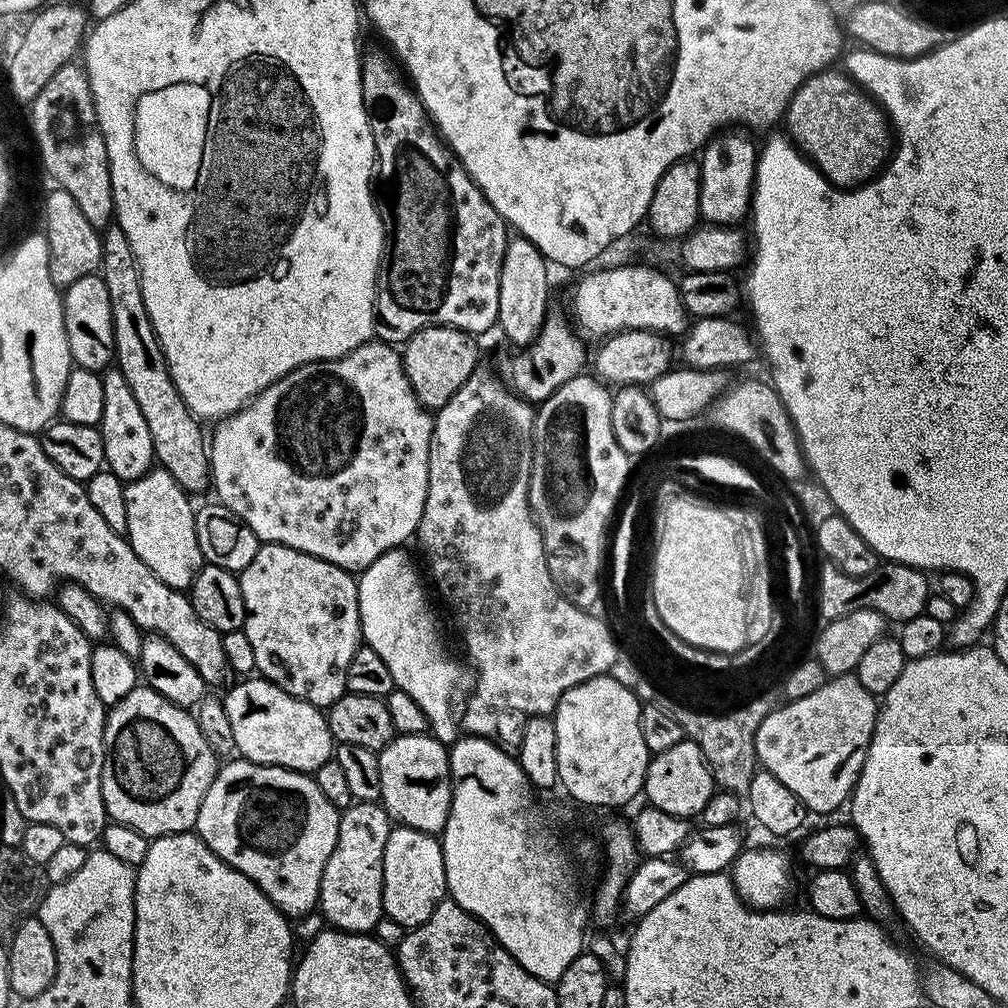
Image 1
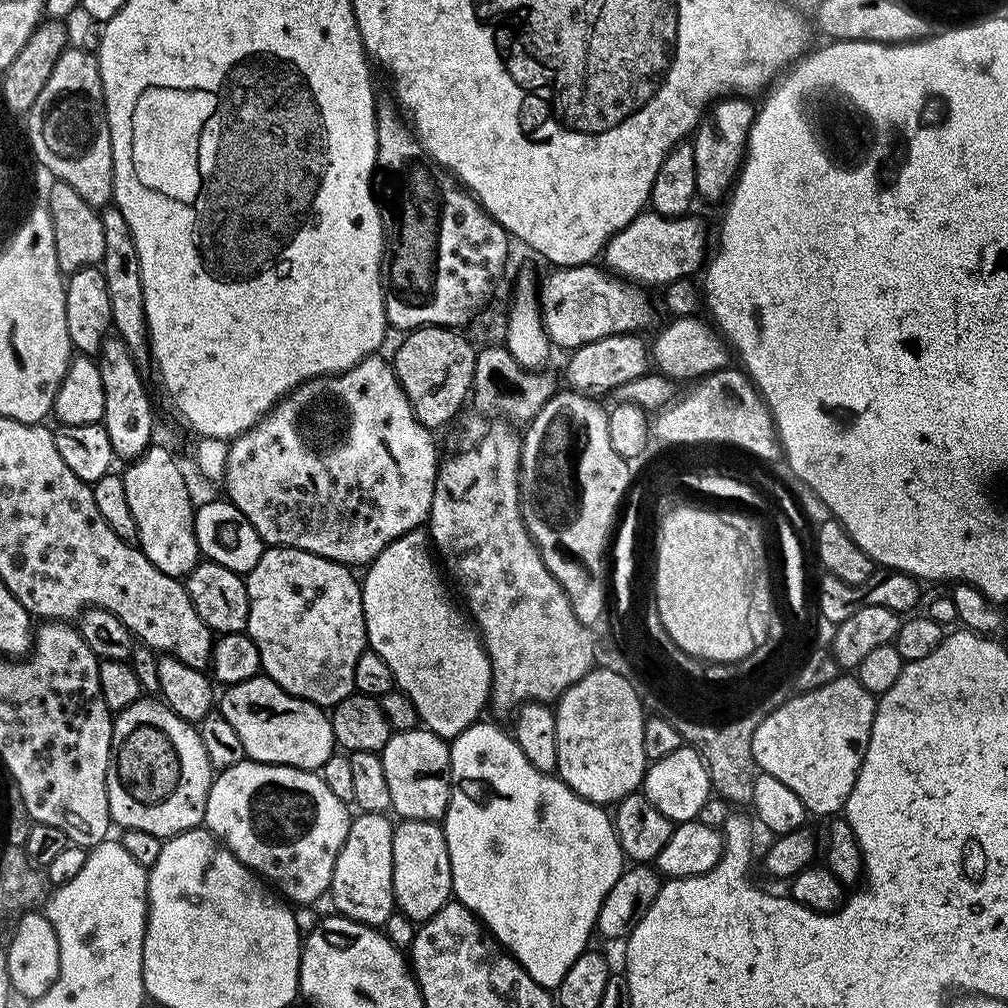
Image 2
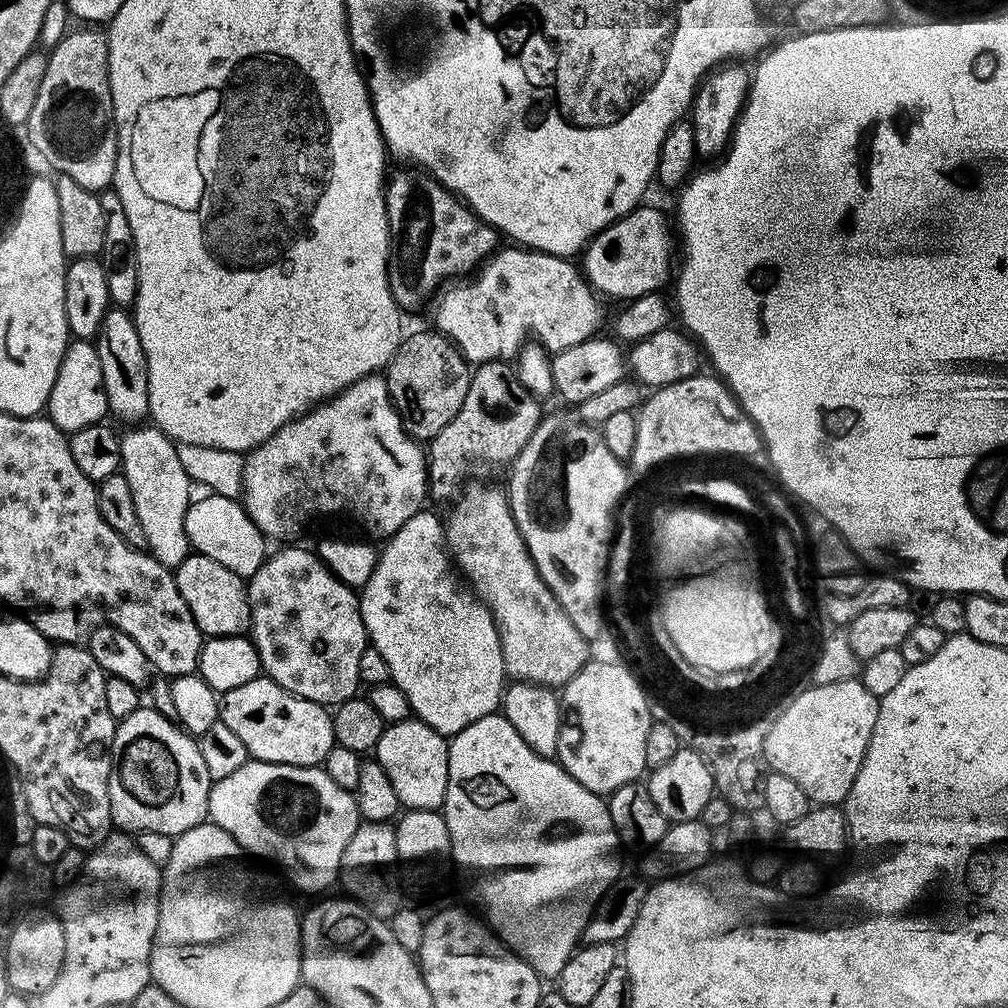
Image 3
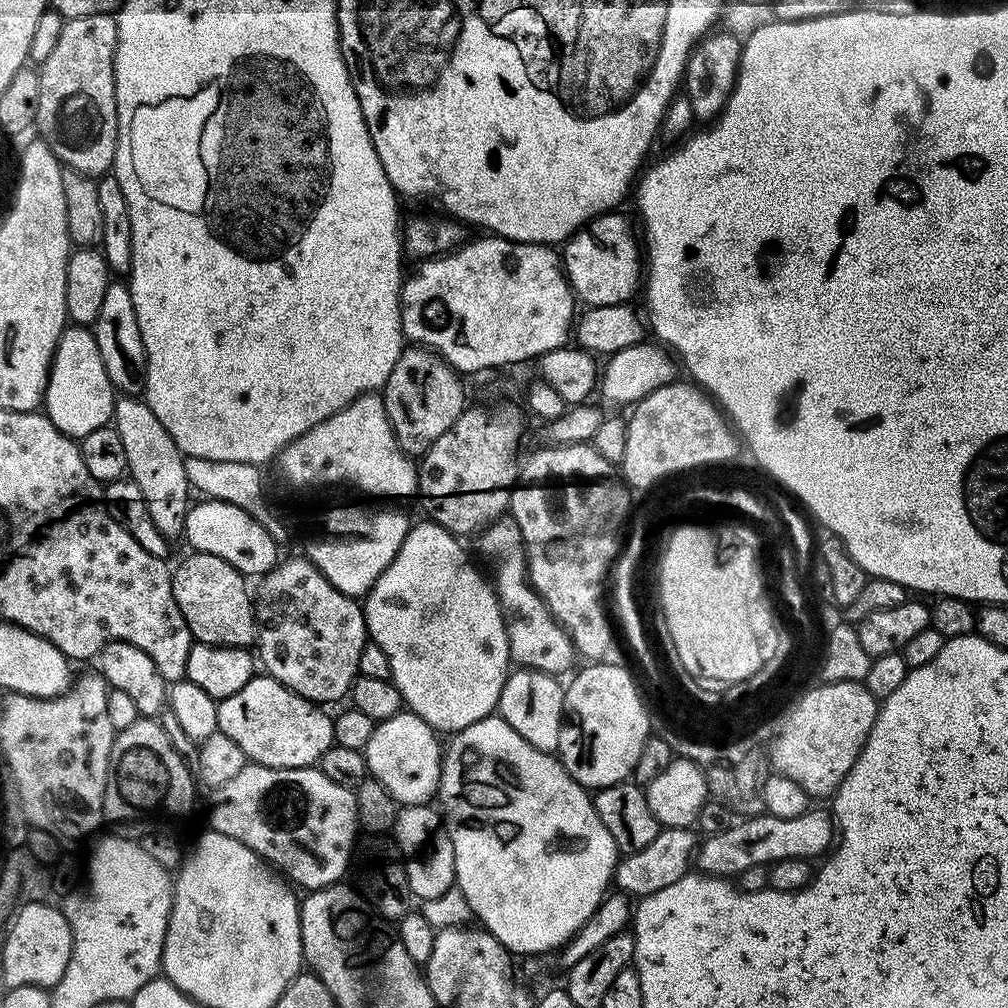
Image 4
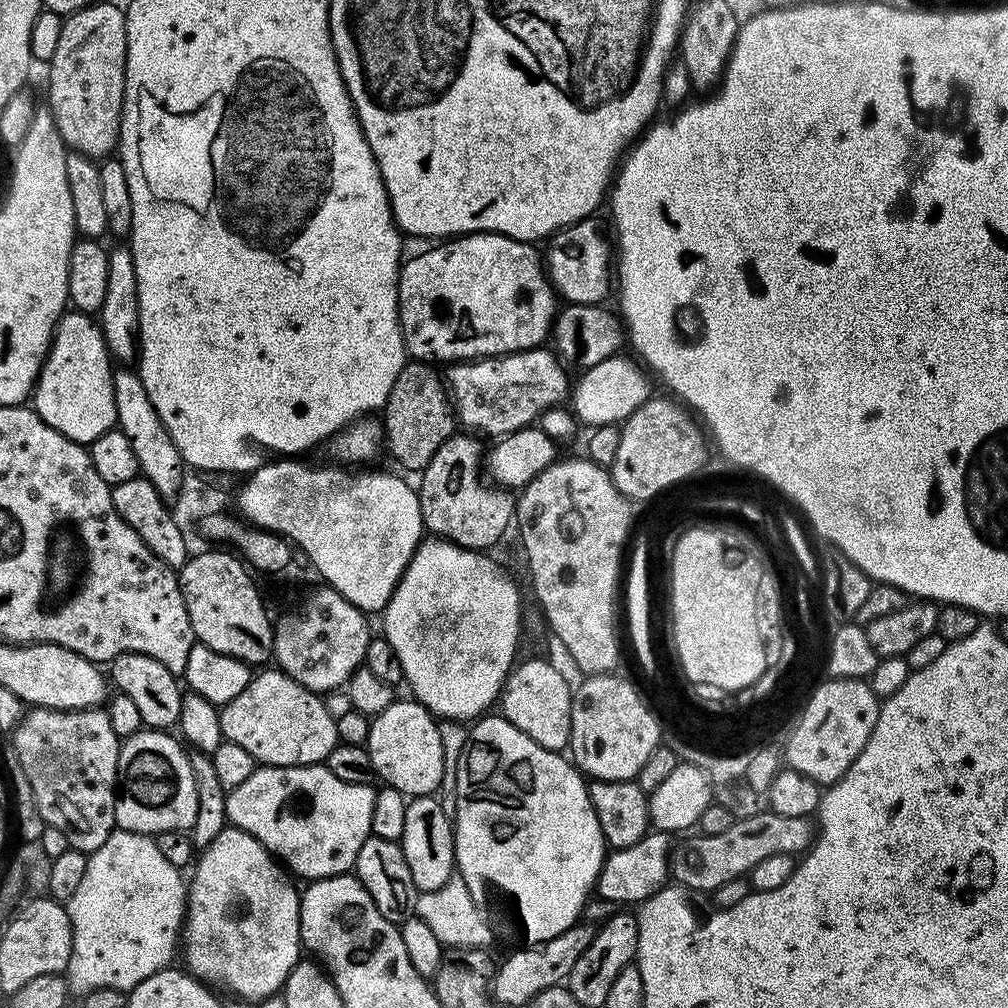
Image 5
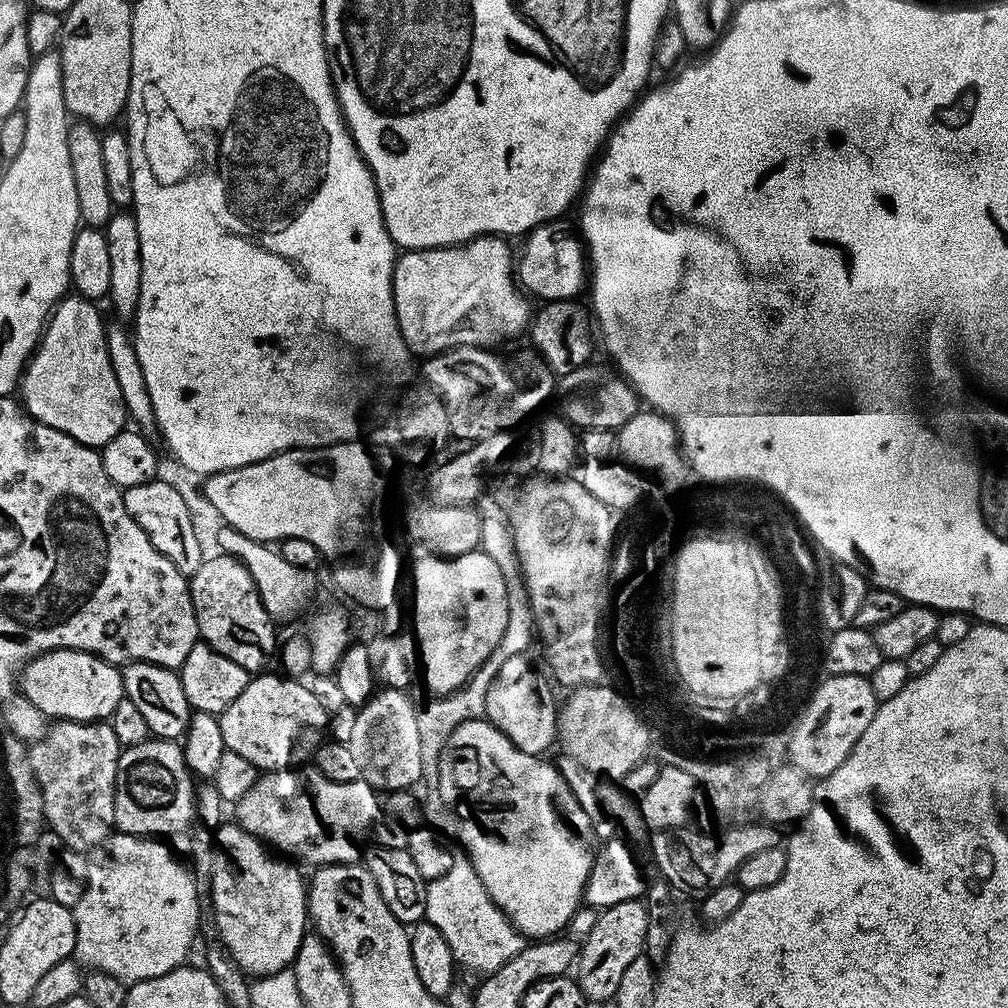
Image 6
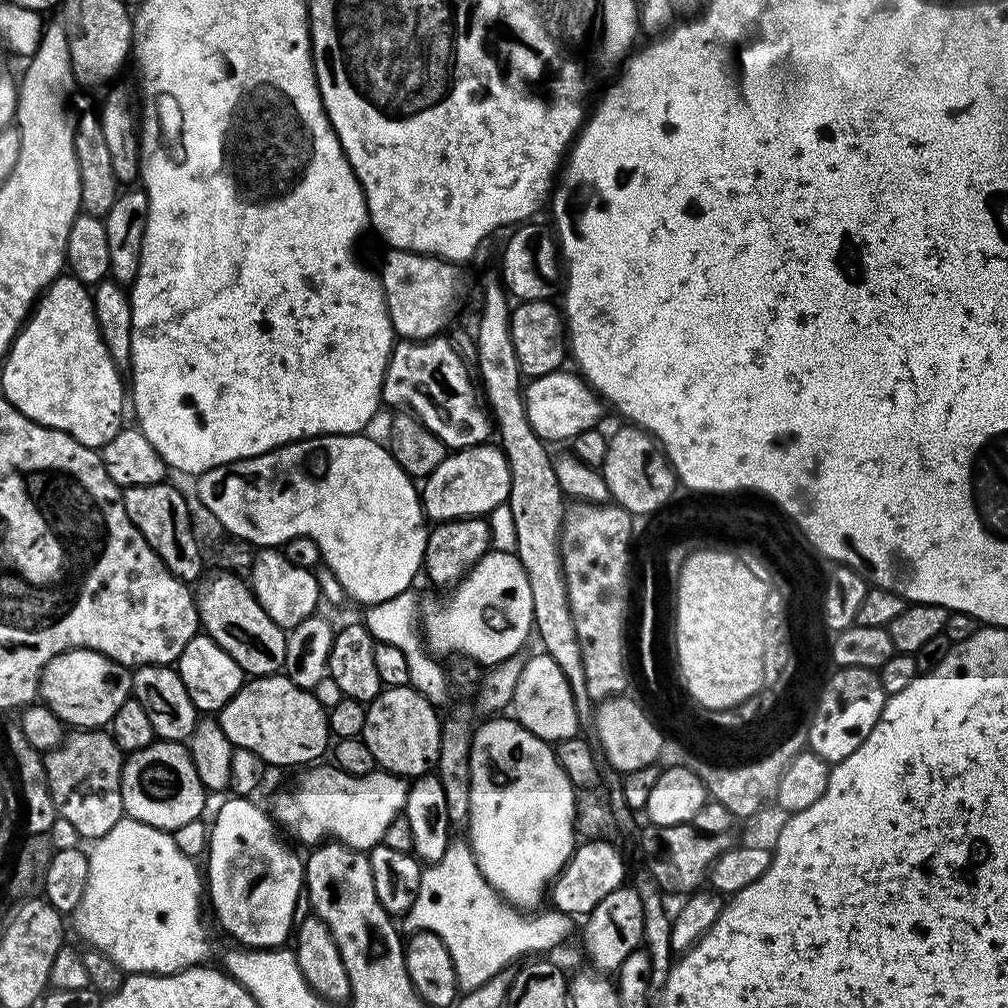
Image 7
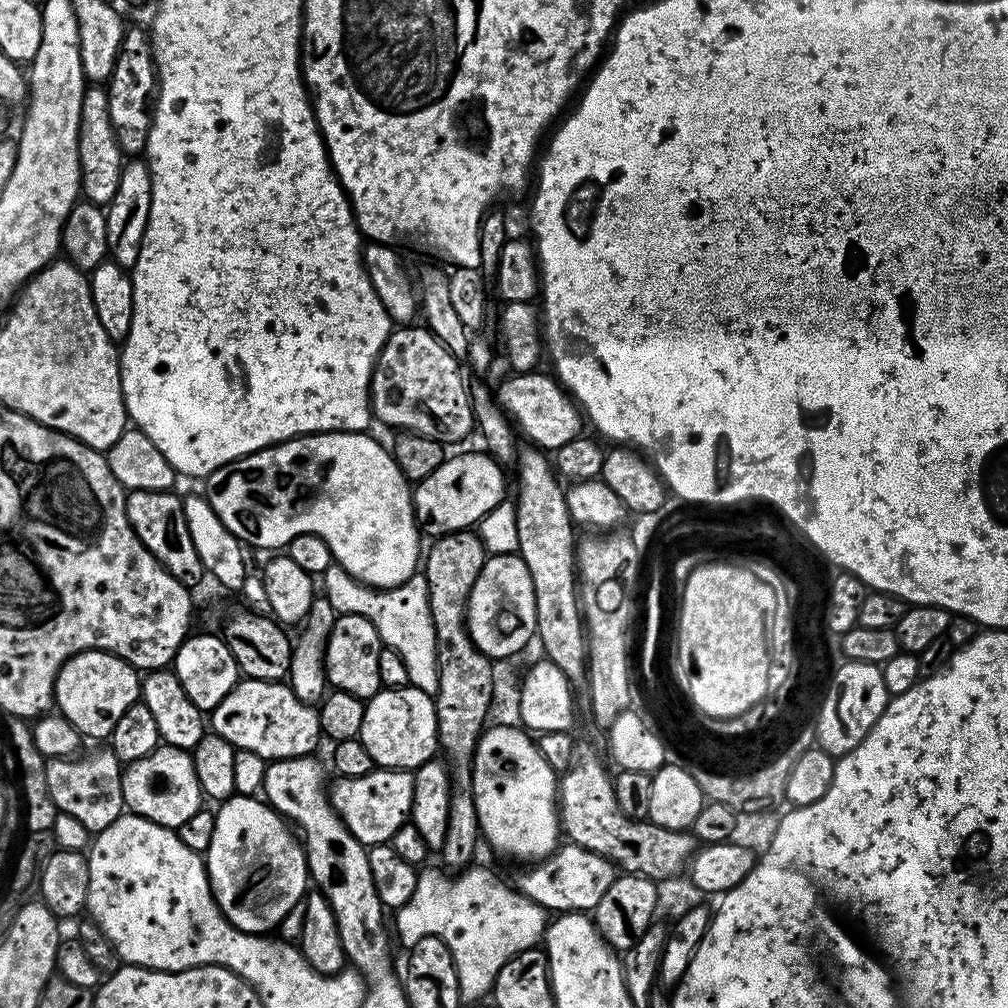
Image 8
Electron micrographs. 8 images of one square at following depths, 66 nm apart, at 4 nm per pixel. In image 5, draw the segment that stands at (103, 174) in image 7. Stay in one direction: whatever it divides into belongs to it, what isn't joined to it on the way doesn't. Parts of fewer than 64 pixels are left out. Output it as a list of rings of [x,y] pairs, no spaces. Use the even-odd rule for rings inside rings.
[[[69,151],[66,158],[66,182],[70,185],[70,202],[74,202],[76,231],[81,237],[89,236],[92,239],[80,238],[72,245],[68,267],[68,304],[75,311],[96,314],[106,298],[106,281],[110,271],[109,249],[96,241],[100,235],[108,232],[106,209],[102,203],[102,178],[97,161],[80,152]]]

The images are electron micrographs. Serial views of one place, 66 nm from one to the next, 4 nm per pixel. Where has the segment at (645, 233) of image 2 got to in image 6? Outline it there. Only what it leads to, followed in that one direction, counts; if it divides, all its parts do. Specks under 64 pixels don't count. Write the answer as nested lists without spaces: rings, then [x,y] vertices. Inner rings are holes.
[[[556,222],[539,224],[523,237],[524,249],[519,249],[514,271],[518,283],[525,293],[537,296],[537,301],[570,300],[585,291],[590,280],[590,265],[586,259],[586,249],[579,235],[560,236],[561,225]]]

